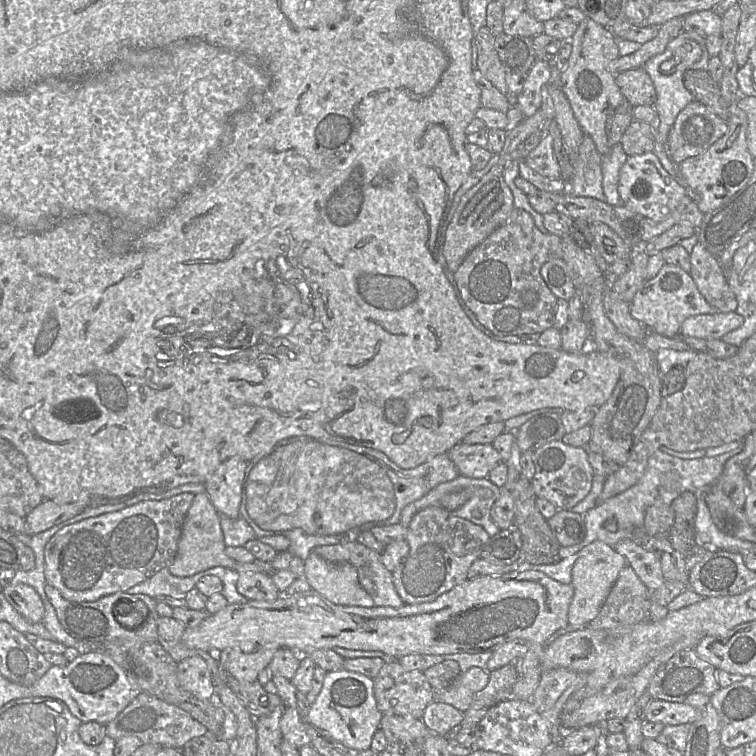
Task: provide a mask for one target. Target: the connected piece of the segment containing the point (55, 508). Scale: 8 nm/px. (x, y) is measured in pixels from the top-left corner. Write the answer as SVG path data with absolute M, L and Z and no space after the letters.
M44 499L25 518L25 531L23 537L33 536L58 525L78 513L84 511L78 505L57 504Z

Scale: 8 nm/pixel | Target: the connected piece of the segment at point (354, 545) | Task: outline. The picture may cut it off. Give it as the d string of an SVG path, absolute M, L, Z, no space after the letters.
M357 541L316 546L311 552L331 563L352 564L357 569L360 585L372 597L375 606L401 607L405 604L379 552Z

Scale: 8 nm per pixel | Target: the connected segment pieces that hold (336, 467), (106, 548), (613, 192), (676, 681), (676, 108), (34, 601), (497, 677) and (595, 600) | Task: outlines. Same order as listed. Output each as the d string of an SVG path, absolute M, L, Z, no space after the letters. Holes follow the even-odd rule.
M305 438L284 441L250 462L252 466L243 483L240 516L254 530L256 538L281 534L294 528L308 534L332 535L364 524L396 524L400 522L405 506L422 498L438 484L459 475L447 453L438 454L415 468L403 469L379 450Z
M181 493L163 500L145 500L139 501L133 505L122 508L114 512L104 513L95 517L90 517L74 524L70 524L61 528L45 546L44 559L45 559L45 580L46 583L55 587L61 595L73 602L94 602L104 596L114 594L116 592L125 592L131 587L144 582L151 578L163 568L168 568L173 562L177 553L178 541L182 532L182 525L186 513L194 500L193 493Z
M584 134L584 139L579 147L579 154L573 163L573 175L566 182L566 192L580 197L591 197L608 203L612 206L622 206L623 201L618 193L619 172L626 162L628 155L622 145L616 144L606 155L601 155L593 140Z
M695 648L684 649L675 653L670 659L658 666L650 679L647 691L652 699L673 702L685 702L692 694L702 693L712 695L720 686L715 676L716 668L700 657Z
M682 30L674 39L672 39L666 46L666 49L661 54L658 54L652 58L650 58L647 62L644 63L642 68L648 73L650 76L656 91L656 102L654 104L654 109L656 110L657 116L660 121L659 130L657 131L657 135L655 138L655 147L653 153L658 157L663 168L674 178L676 179L677 172L679 171L679 165L676 166L675 163L671 160L668 155L668 134L673 126L677 115L685 108L689 103L696 101L695 97L685 88L683 84L684 73L690 69L701 69L707 70L708 62L710 56L707 52L705 45L705 38L701 37L695 32ZM686 41L695 41L697 42L701 49L702 55L696 62L679 62L675 70L669 74L663 74L660 71L660 65L670 59L675 57L675 51L678 47L682 46Z
M26 584L4 588L4 595L12 607L30 623L42 622L45 608L43 601L36 590Z
M514 664L489 671L487 686L475 694L470 707L463 713L463 724L478 724L487 711L504 700L511 700L512 688L519 679Z
M596 540L585 546L577 555L571 570L571 585L574 595L569 604L567 620L569 625L586 626L598 614L620 570L626 560L608 544Z

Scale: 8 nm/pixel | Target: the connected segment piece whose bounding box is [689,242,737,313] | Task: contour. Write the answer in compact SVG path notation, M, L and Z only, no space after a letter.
M700 242L695 244L689 256L690 275L705 300L720 312L736 311L736 297L729 287L726 272L718 258Z

